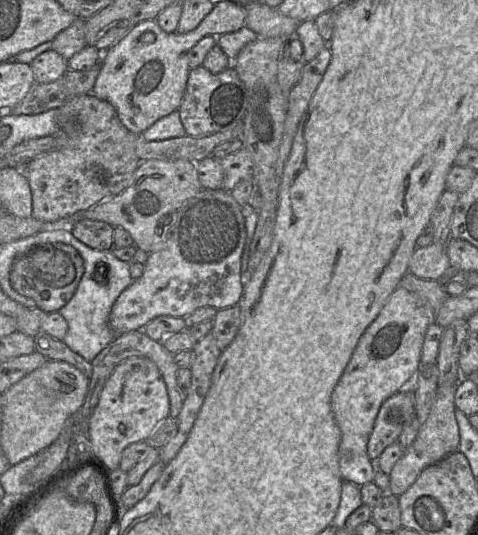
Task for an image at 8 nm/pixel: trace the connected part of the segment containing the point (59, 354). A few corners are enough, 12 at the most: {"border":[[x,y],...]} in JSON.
{"border":[[43,331],[33,340],[48,360],[65,361],[90,378],[91,362]]}

